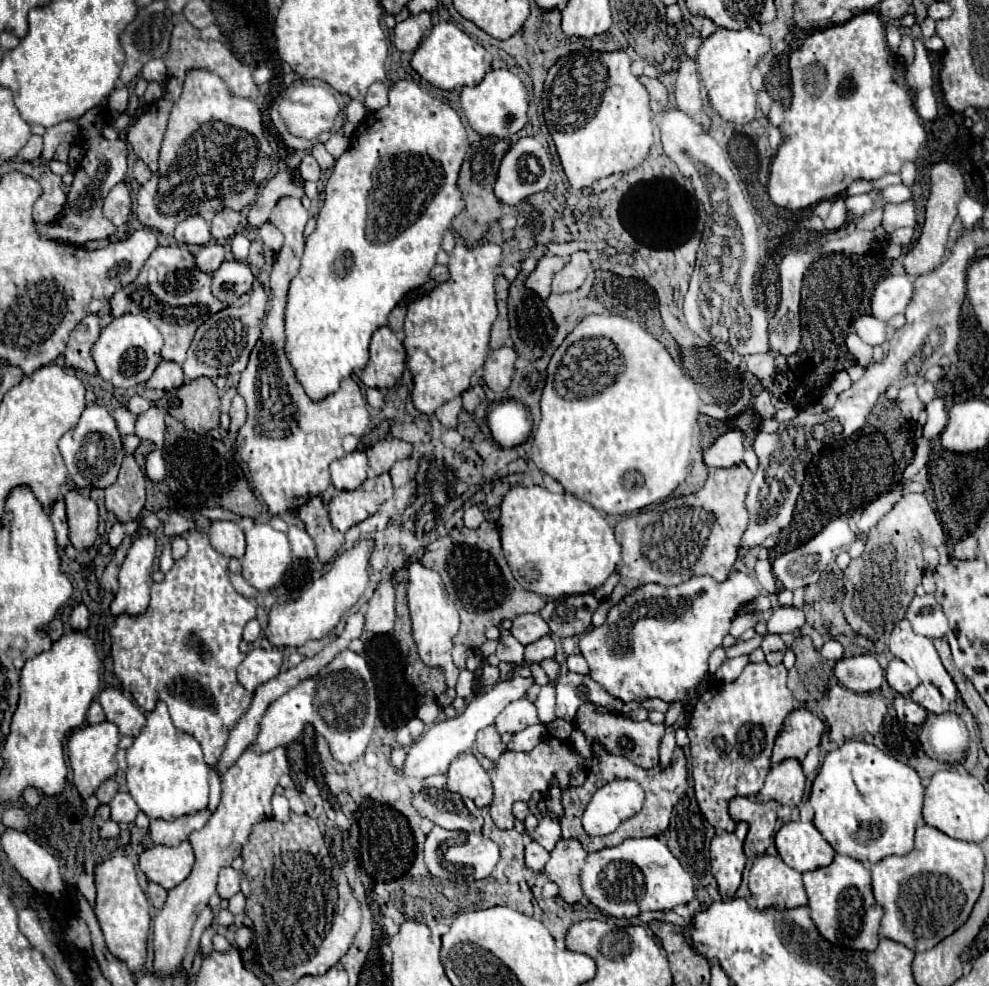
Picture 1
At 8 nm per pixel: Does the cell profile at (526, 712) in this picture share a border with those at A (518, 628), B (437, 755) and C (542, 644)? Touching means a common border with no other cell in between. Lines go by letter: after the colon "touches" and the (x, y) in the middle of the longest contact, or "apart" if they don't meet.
A: apart
B: touches (507, 704)
C: apart

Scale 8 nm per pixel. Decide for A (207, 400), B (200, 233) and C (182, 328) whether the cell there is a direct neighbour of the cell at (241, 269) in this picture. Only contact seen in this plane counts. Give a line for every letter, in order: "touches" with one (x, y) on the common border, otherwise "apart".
A: apart
B: apart
C: touches (213, 294)

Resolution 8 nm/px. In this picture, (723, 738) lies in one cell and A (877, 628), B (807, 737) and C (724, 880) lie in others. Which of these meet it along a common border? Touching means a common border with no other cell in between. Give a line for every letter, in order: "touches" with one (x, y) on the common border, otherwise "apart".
A: apart
B: touches (777, 734)
C: touches (727, 831)

